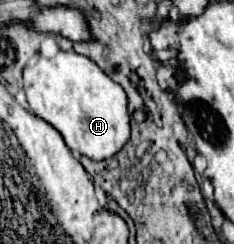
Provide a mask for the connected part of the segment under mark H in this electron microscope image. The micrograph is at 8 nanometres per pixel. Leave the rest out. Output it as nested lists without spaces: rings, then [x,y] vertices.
[[[59,52],[53,58],[37,58],[35,64],[25,66],[23,70],[23,88],[31,112],[49,122],[73,152],[79,152],[91,160],[107,160],[127,144],[131,122],[127,112],[127,94],[87,56],[81,56],[77,52]]]

